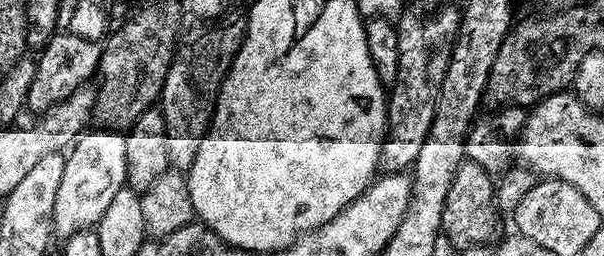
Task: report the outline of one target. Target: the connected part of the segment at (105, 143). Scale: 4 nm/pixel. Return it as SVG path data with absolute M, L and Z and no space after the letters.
M110 129L88 130L75 140L65 155L65 174L57 188L57 201L53 209L53 231L56 236L70 237L78 231L94 228L109 209L109 201L127 181L125 141L118 131Z

